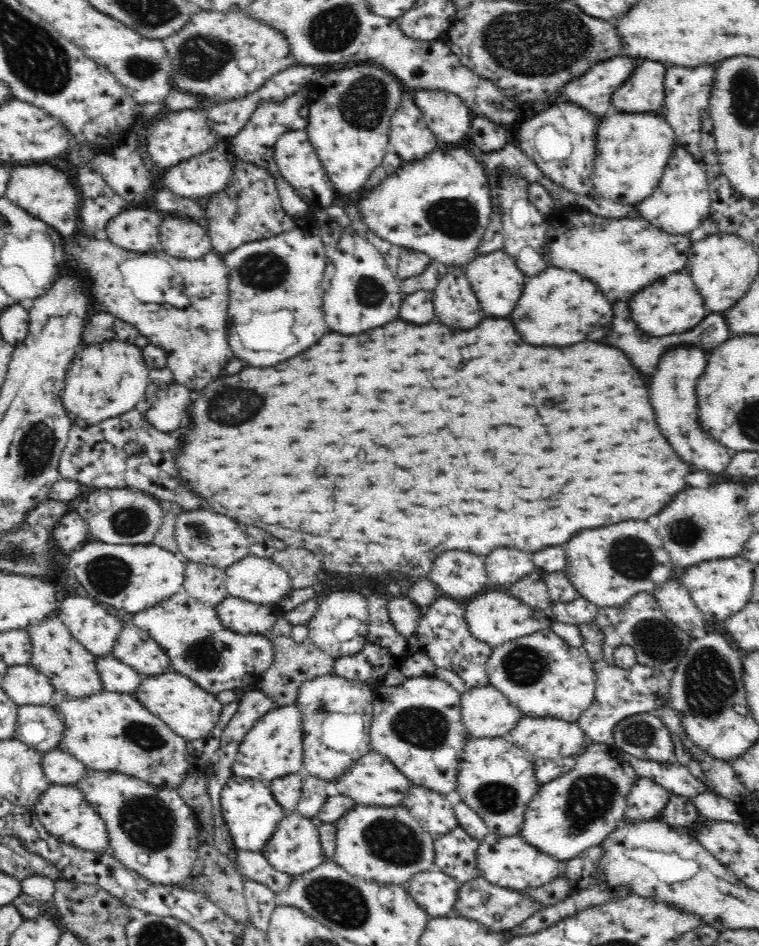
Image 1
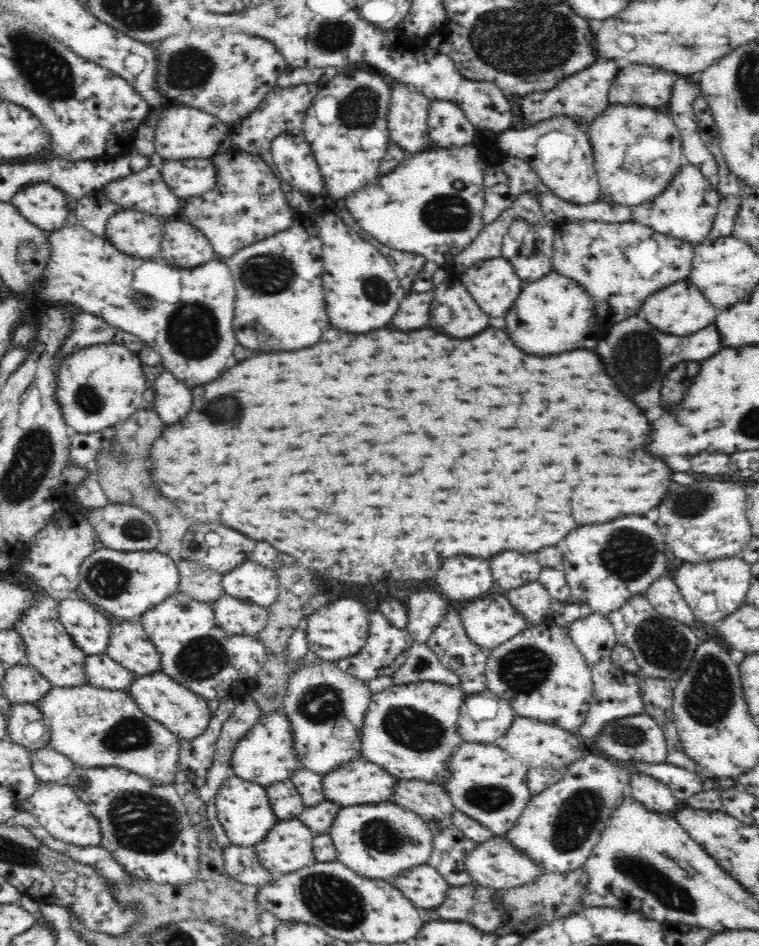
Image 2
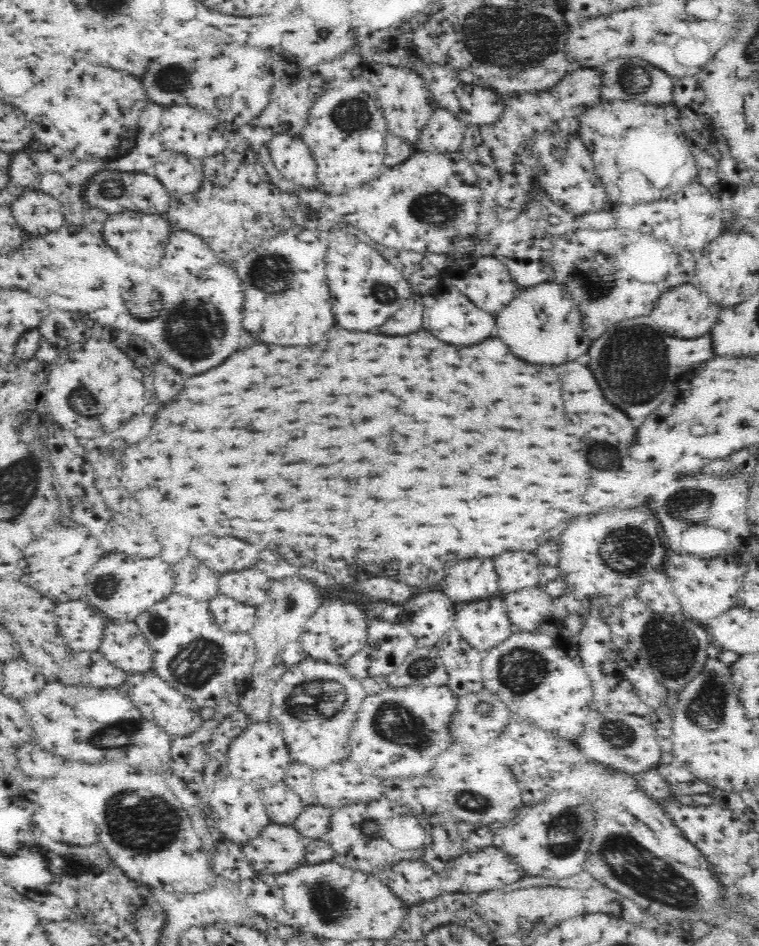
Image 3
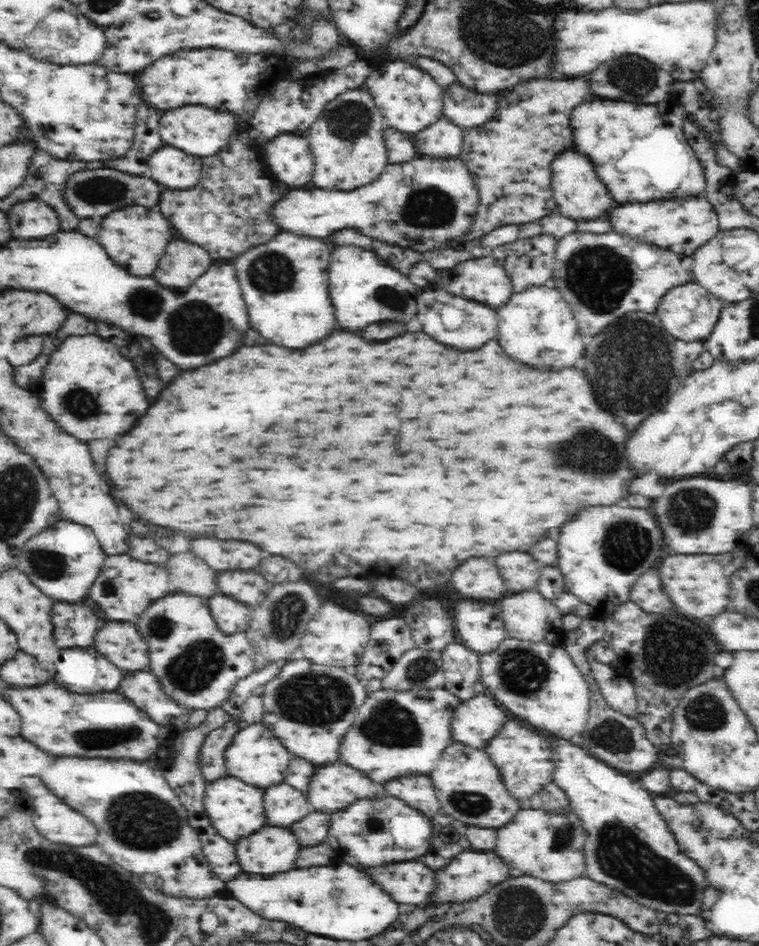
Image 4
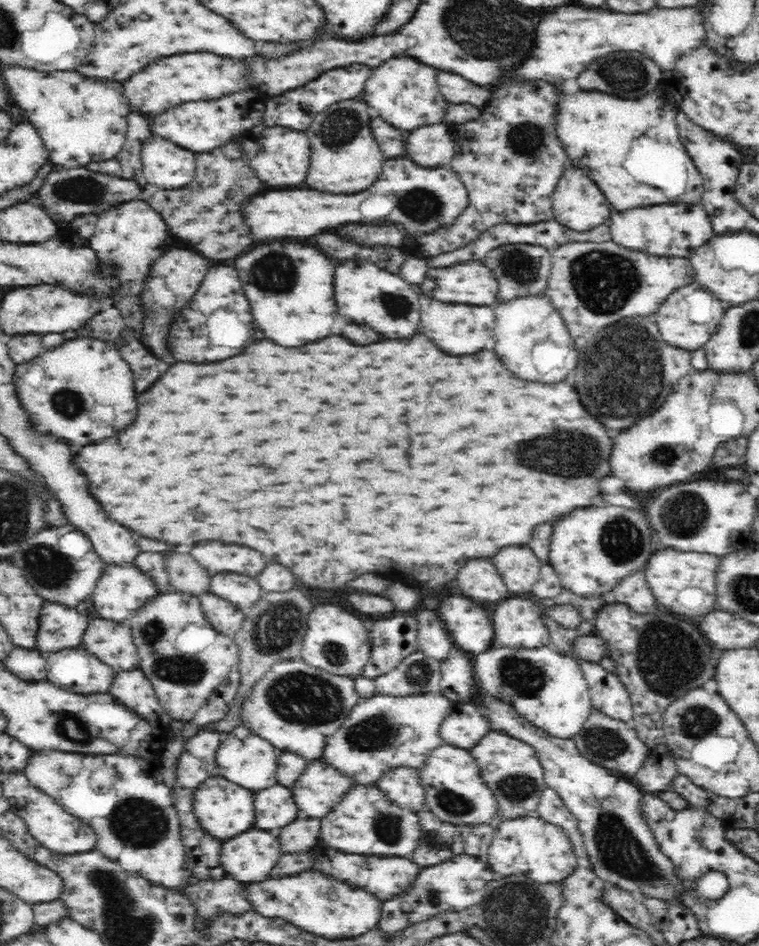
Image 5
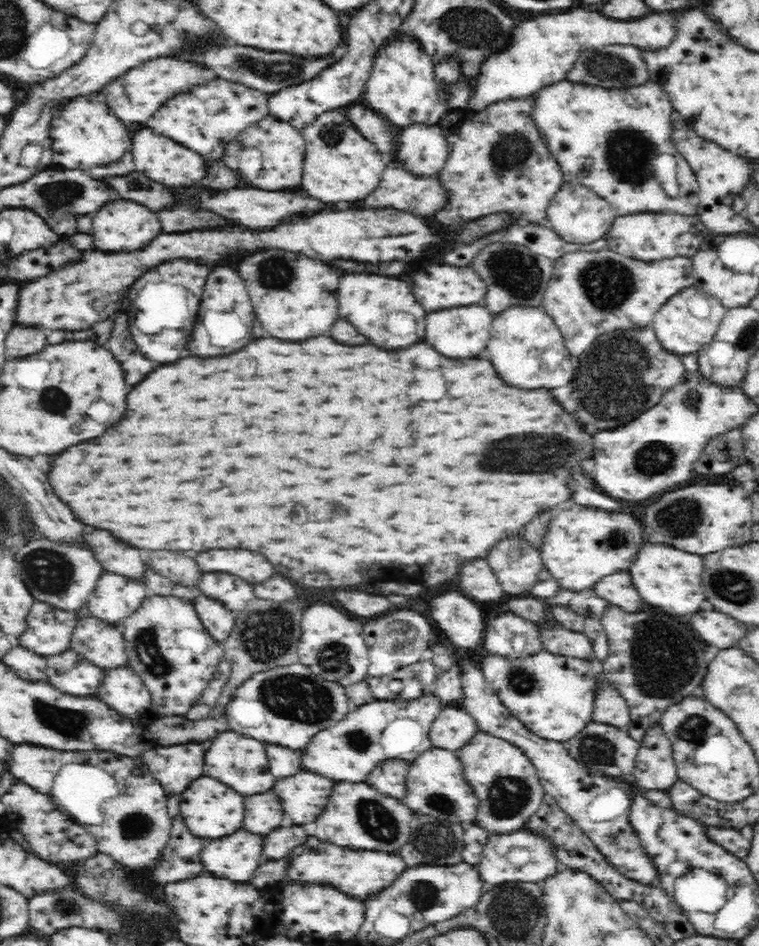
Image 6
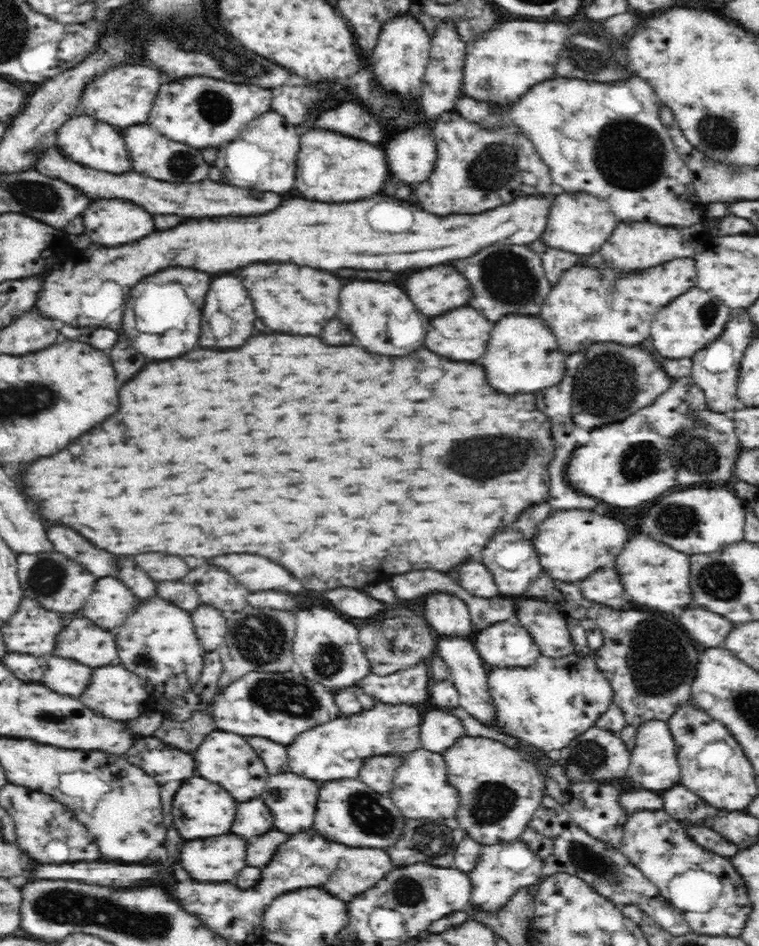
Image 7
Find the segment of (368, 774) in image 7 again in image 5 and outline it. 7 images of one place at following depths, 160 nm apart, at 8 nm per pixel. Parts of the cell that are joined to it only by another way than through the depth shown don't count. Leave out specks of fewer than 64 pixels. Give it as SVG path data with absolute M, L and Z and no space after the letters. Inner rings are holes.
M414 768L388 770L378 780L376 787L386 798L402 809L414 810L416 813L428 810L426 789L422 785L422 777Z

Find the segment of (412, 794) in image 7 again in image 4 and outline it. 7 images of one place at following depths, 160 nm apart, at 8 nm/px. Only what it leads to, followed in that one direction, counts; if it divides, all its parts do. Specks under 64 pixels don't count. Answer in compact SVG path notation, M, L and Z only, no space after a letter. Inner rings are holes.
M453 742L441 752L428 776L434 784L436 796L440 798L442 814L454 816L467 826L497 829L508 824L525 807L510 793L502 779L502 771L484 749Z

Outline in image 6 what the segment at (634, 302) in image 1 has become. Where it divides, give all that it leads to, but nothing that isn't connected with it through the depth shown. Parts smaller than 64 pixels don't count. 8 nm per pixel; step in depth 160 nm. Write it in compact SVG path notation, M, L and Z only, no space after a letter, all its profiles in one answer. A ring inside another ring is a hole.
M692 285L670 297L650 324L664 349L682 356L697 353L714 338L727 309L715 296L704 294L702 288Z

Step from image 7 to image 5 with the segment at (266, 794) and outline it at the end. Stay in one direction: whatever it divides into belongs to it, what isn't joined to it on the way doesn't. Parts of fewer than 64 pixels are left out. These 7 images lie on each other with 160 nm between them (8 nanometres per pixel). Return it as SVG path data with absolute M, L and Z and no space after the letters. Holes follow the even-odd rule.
M319 759L312 762L302 778L292 786L294 798L298 798L300 810L310 818L322 818L350 792L357 782L340 772L338 767Z

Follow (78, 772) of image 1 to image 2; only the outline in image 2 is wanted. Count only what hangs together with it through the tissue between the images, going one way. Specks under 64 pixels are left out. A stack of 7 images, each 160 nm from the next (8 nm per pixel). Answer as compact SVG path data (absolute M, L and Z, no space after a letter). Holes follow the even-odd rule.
M46 746L29 751L30 765L38 780L43 782L62 782L76 766L66 755Z

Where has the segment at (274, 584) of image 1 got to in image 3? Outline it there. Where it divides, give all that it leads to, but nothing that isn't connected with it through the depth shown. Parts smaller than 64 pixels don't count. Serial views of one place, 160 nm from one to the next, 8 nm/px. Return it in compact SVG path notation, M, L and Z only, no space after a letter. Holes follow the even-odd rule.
M239 568L219 575L219 592L223 595L257 605L268 599L272 580L258 568Z

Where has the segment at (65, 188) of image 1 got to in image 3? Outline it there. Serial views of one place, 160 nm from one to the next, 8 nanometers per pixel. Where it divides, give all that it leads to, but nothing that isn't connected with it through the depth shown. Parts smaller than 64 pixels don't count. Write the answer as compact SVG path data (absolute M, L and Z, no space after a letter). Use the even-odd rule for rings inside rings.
M26 190L30 194L22 194L20 198L6 199L6 202L14 202L10 206L18 226L26 230L30 236L48 234L60 229L66 224L63 215L62 204L58 199L47 195L42 191Z

